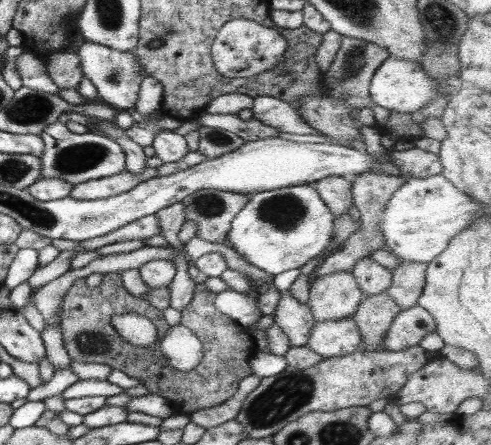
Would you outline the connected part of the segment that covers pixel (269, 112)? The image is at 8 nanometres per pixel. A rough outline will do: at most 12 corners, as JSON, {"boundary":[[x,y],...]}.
{"boundary":[[272,96],[253,100],[252,118],[279,132],[321,134]]}

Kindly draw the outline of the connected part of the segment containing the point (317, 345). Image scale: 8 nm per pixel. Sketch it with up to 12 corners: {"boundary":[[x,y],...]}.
{"boundary":[[352,316],[315,322],[306,346],[322,358],[361,349]]}

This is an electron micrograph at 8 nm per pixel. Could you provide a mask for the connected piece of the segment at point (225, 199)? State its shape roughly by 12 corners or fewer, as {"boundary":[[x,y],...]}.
{"boundary":[[199,190],[181,200],[196,237],[218,244],[250,195]]}

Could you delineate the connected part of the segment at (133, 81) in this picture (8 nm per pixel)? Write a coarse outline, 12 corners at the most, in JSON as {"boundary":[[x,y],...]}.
{"boundary":[[84,41],[76,53],[99,101],[120,112],[138,101],[135,54]]}

